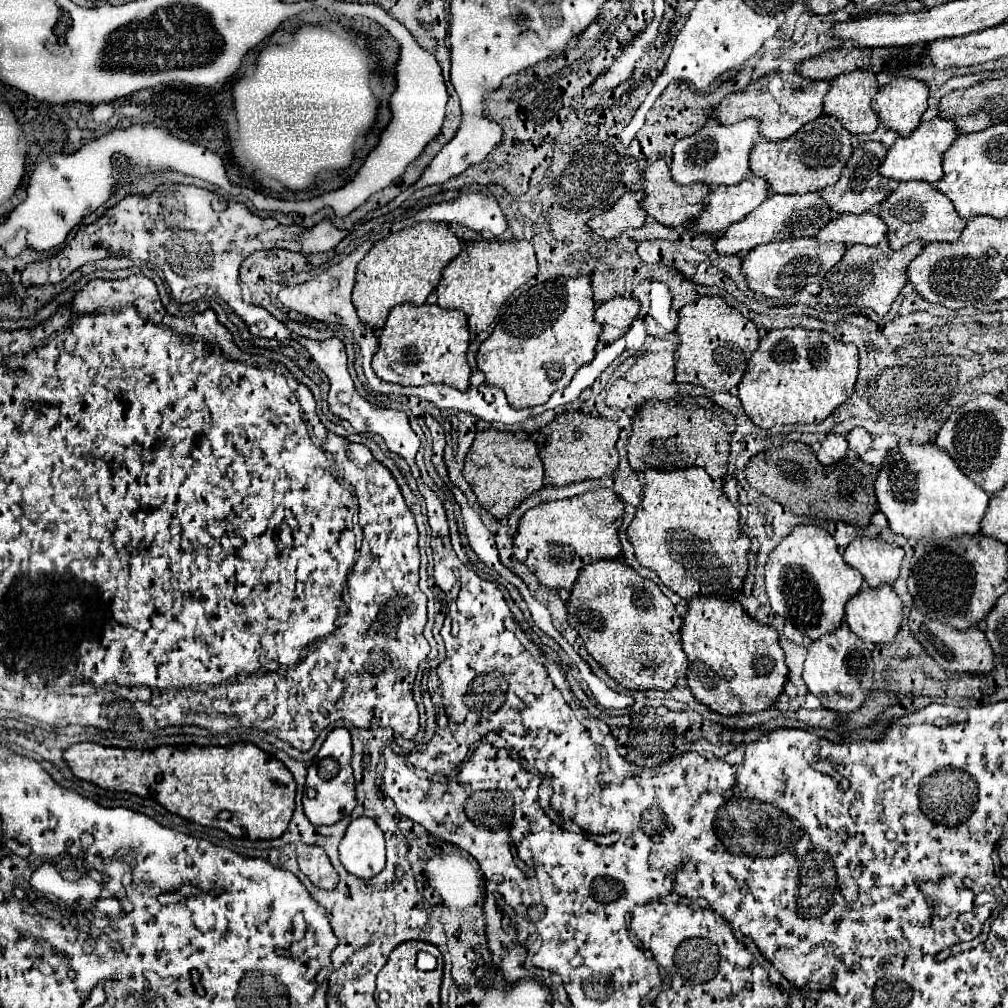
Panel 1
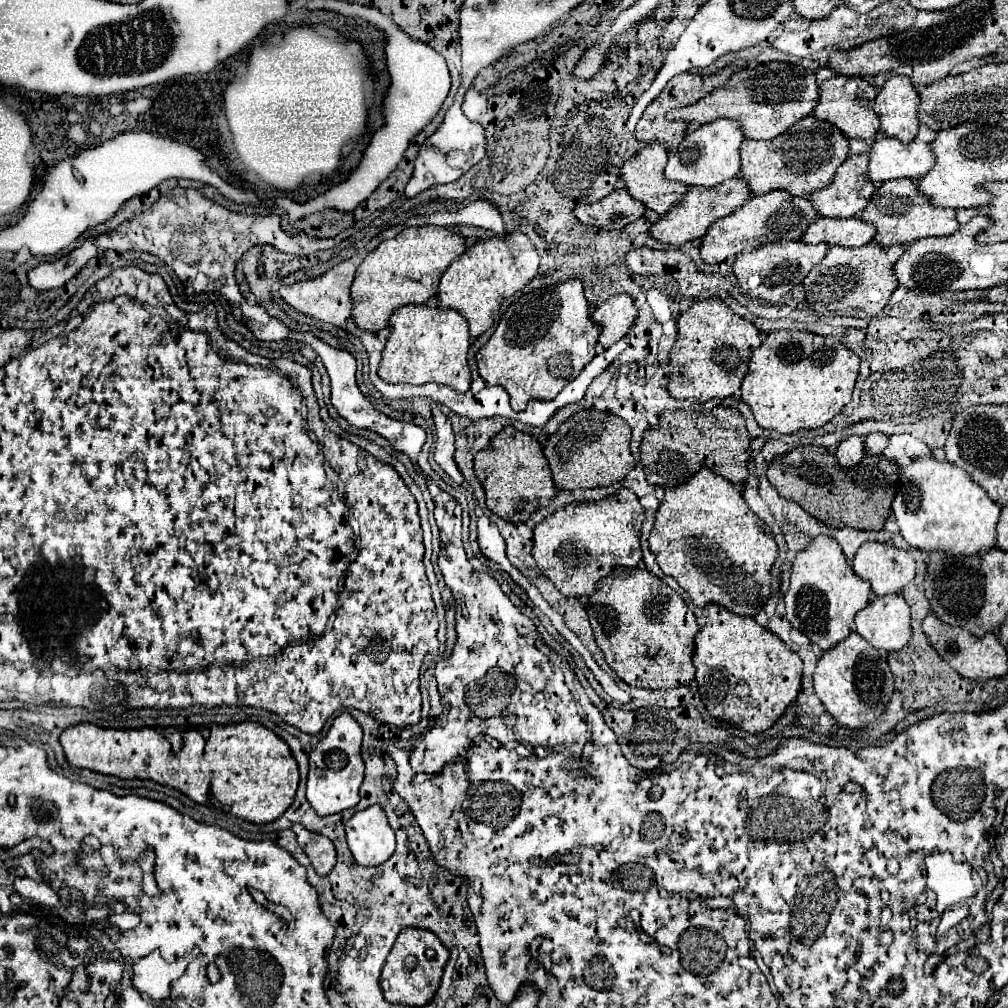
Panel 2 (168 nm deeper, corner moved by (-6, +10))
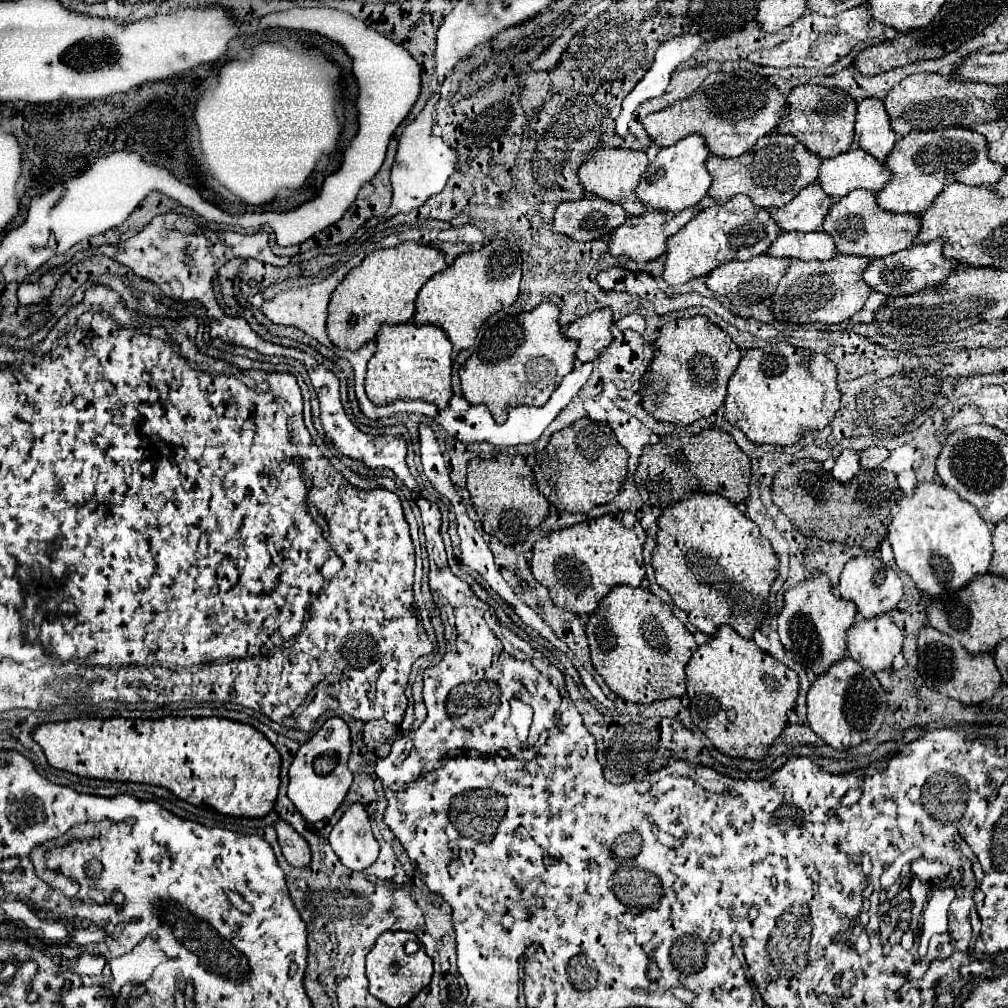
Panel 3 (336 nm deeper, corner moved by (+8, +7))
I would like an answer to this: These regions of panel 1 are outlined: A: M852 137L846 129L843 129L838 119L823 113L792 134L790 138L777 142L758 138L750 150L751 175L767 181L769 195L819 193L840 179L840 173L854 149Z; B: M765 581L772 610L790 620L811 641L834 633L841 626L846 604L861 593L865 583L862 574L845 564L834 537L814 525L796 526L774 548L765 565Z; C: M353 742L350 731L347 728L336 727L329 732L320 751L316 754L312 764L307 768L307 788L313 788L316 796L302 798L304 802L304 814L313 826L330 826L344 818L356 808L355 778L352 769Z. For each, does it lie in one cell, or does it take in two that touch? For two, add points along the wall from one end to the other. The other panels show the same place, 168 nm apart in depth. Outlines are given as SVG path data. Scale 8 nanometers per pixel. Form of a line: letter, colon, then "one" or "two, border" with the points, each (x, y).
A: one
B: one
C: one

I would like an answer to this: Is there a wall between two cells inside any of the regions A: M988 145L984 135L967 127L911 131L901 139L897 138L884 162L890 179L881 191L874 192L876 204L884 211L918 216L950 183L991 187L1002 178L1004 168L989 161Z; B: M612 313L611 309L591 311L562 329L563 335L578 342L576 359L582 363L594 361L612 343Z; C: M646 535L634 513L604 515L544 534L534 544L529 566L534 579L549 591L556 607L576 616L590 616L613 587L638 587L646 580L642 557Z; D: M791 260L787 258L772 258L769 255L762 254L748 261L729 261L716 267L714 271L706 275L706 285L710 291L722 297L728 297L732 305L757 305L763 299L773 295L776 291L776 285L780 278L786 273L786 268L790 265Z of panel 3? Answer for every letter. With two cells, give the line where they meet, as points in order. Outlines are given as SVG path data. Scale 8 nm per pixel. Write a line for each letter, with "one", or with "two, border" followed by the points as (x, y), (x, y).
A: one
B: one
C: one
D: one

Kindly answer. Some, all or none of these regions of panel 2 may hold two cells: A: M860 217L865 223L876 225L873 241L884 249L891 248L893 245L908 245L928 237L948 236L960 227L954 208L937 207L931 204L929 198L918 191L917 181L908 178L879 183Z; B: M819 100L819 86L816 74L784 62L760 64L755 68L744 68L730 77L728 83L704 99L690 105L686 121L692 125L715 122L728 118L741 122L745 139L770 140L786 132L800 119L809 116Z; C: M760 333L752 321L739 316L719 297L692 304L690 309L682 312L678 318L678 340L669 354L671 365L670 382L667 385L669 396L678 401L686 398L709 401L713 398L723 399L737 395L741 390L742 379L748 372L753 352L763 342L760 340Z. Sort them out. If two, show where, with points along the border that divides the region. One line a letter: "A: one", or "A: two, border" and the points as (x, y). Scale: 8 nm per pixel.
A: one
B: one
C: one

